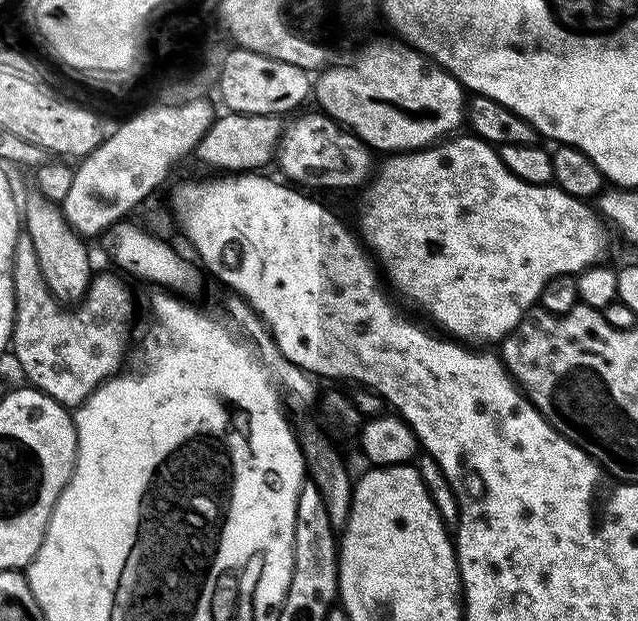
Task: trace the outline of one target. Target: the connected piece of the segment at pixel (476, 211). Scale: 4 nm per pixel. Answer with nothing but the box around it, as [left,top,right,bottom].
[359,133,609,345]

